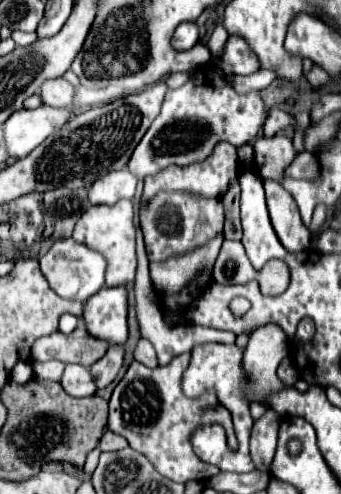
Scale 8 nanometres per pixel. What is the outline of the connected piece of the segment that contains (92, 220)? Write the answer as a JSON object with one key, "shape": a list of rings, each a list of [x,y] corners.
{"shape":[[[122,199],[116,205],[92,205],[88,211],[84,211],[80,221],[76,223],[72,237],[76,241],[88,245],[90,249],[100,251],[106,257],[106,261],[108,261],[106,285],[108,287],[126,285],[135,279],[137,269],[136,225],[134,225],[132,201]]]}

